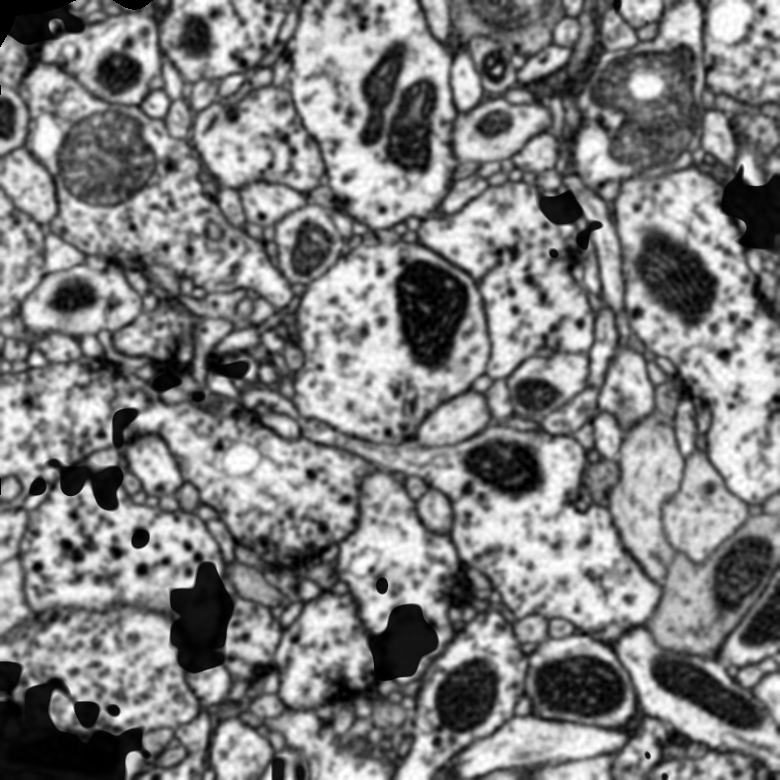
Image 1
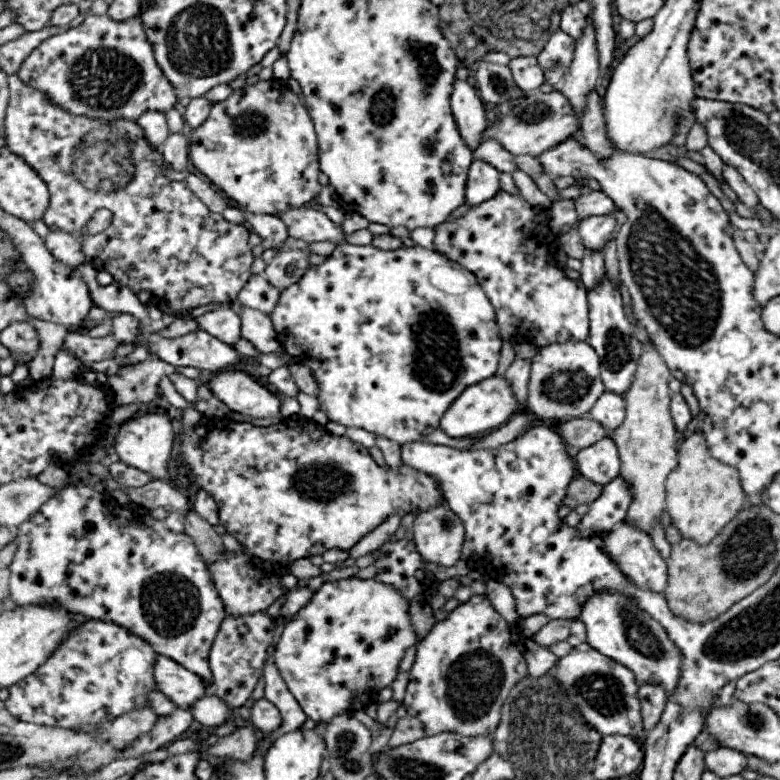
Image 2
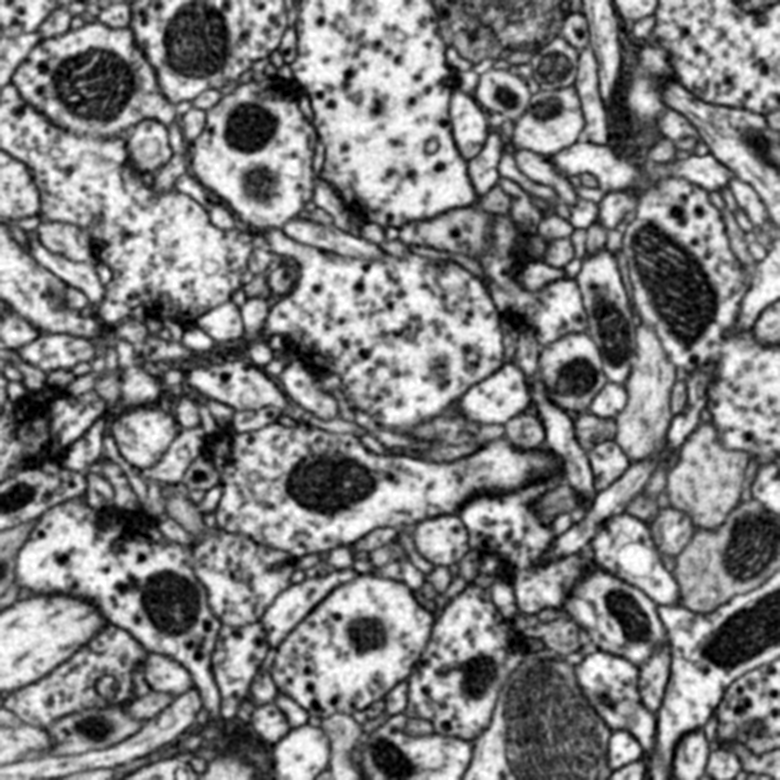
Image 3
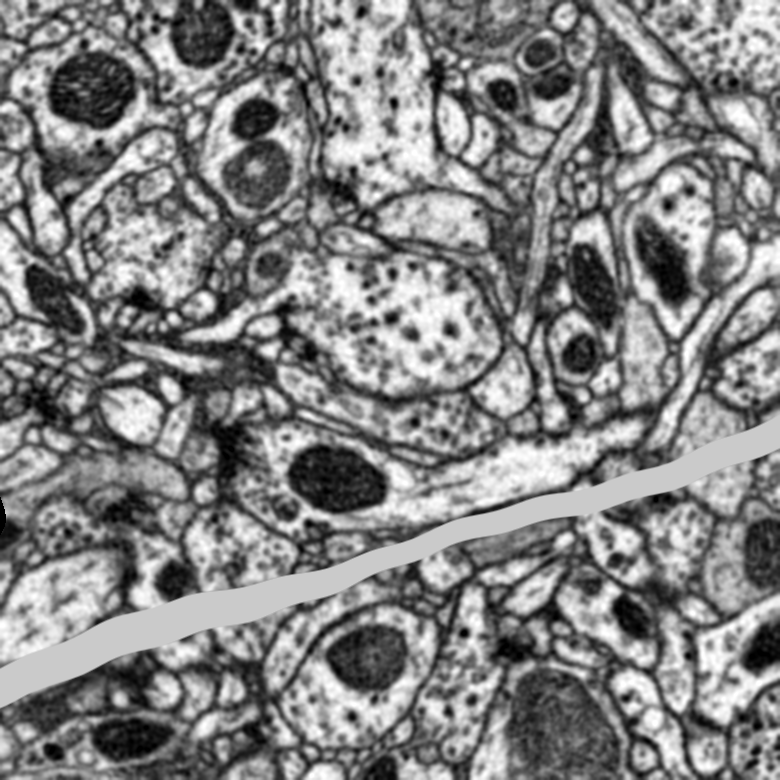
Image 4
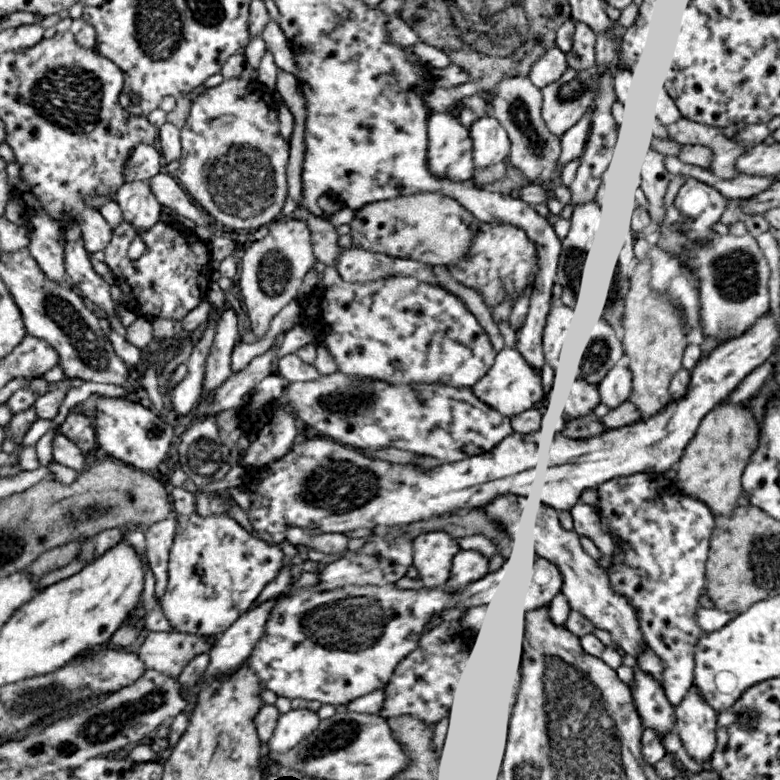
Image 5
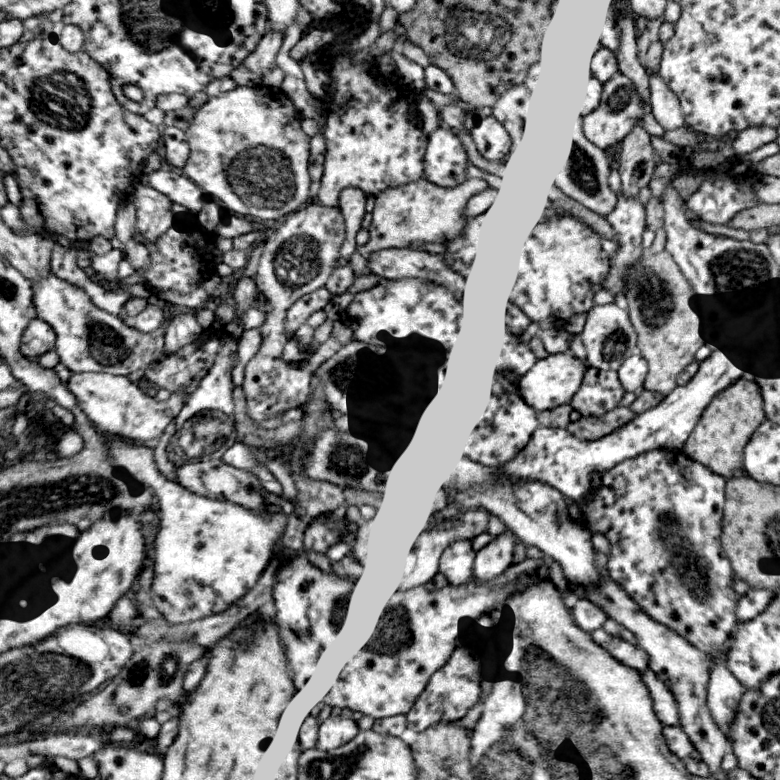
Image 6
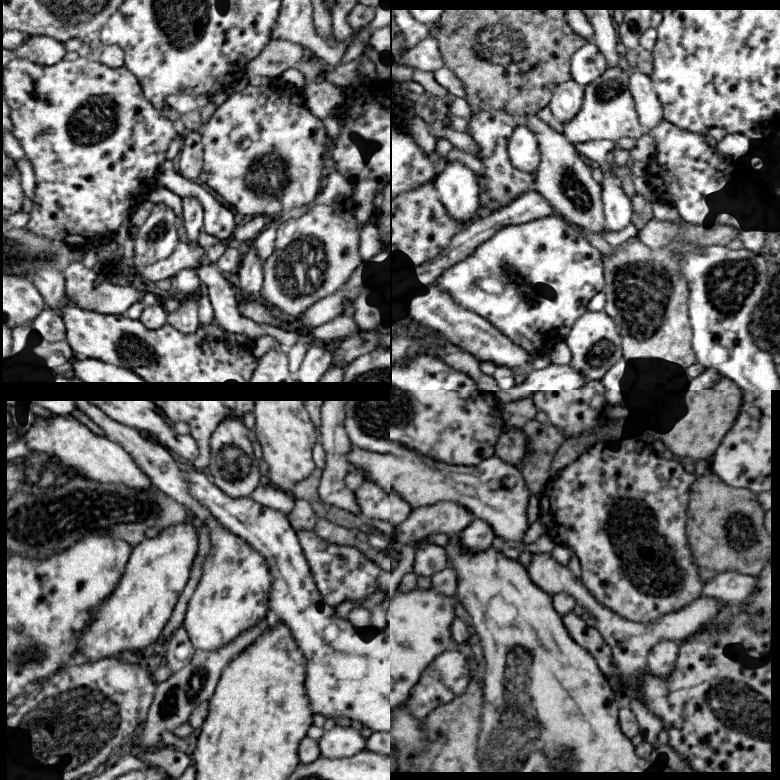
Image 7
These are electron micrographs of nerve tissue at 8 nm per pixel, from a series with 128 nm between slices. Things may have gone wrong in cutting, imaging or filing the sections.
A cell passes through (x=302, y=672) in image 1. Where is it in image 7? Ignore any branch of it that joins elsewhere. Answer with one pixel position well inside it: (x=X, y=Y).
(x=387, y=678)

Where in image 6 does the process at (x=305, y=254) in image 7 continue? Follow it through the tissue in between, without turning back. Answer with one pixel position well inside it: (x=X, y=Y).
(x=300, y=256)

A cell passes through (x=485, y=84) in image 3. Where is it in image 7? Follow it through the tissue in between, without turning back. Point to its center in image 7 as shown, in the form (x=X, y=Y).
(x=565, y=178)

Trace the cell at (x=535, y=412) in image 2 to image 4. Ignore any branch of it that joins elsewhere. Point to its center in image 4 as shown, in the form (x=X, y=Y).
(x=576, y=347)

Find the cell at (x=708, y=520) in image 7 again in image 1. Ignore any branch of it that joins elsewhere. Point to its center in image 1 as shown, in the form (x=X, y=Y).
(x=702, y=602)

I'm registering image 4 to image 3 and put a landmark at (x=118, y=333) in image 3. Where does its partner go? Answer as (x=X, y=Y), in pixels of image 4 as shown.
(x=103, y=317)

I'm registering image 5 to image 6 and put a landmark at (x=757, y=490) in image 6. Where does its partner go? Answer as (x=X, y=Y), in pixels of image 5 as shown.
(x=749, y=514)

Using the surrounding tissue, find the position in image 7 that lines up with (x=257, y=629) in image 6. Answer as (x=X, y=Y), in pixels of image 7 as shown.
(x=269, y=662)

